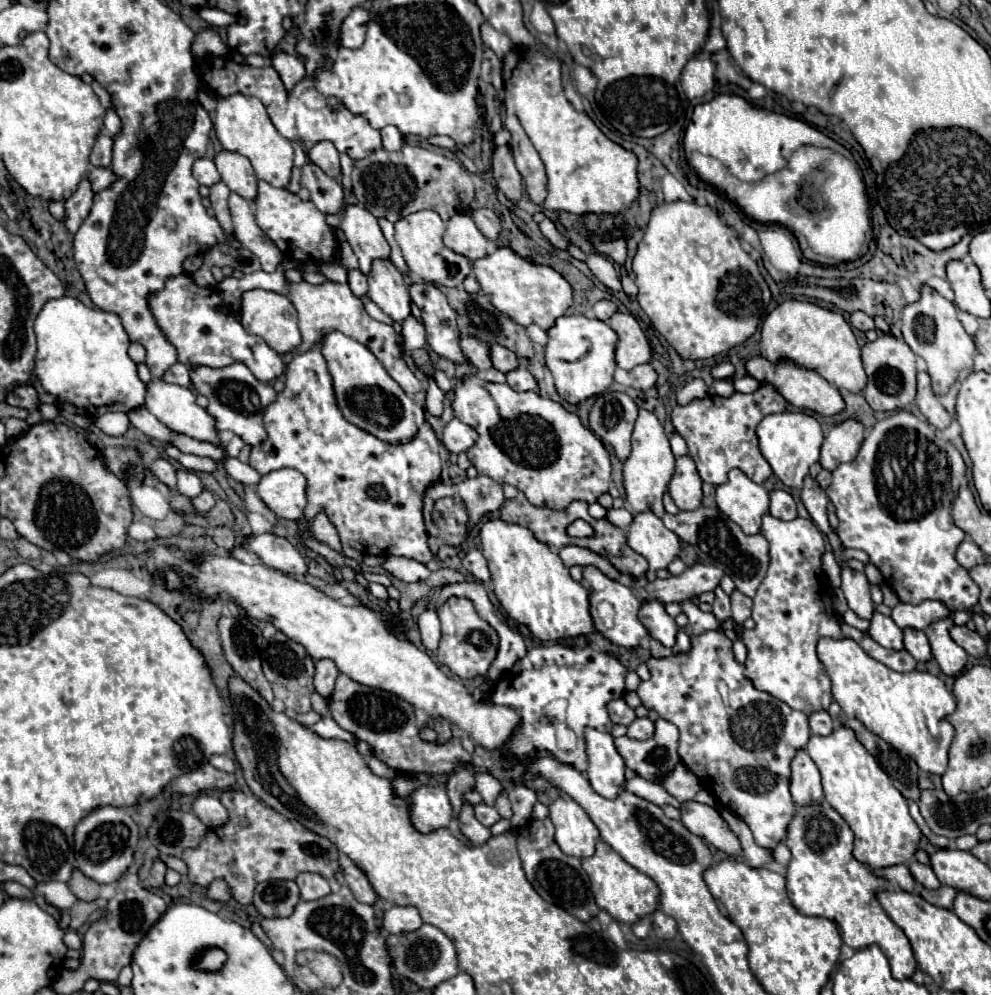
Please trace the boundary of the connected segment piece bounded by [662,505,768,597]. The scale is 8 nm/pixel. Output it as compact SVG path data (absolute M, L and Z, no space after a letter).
M700 505L696 511L680 511L676 515L664 515L664 525L674 531L682 541L694 547L702 563L720 567L726 575L732 577L736 589L748 597L754 597L758 585L762 583L768 569L768 541L762 533L746 535L728 515L724 515L718 507Z

